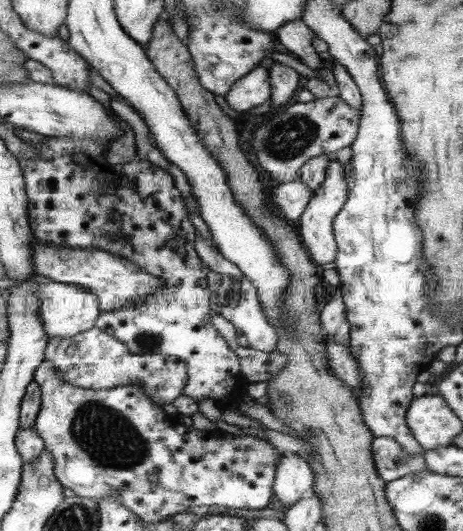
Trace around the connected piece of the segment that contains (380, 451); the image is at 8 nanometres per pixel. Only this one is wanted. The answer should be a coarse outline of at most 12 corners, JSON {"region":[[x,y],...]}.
{"region":[[374,437],[375,470],[387,482],[427,471],[423,453]]}

